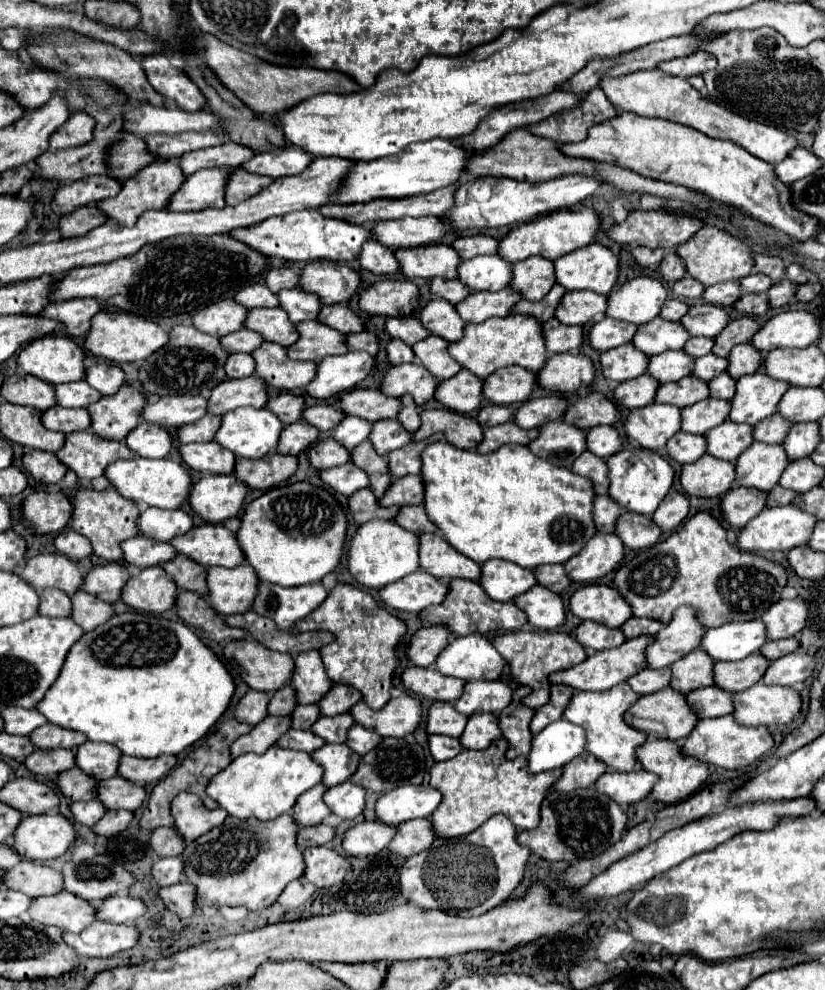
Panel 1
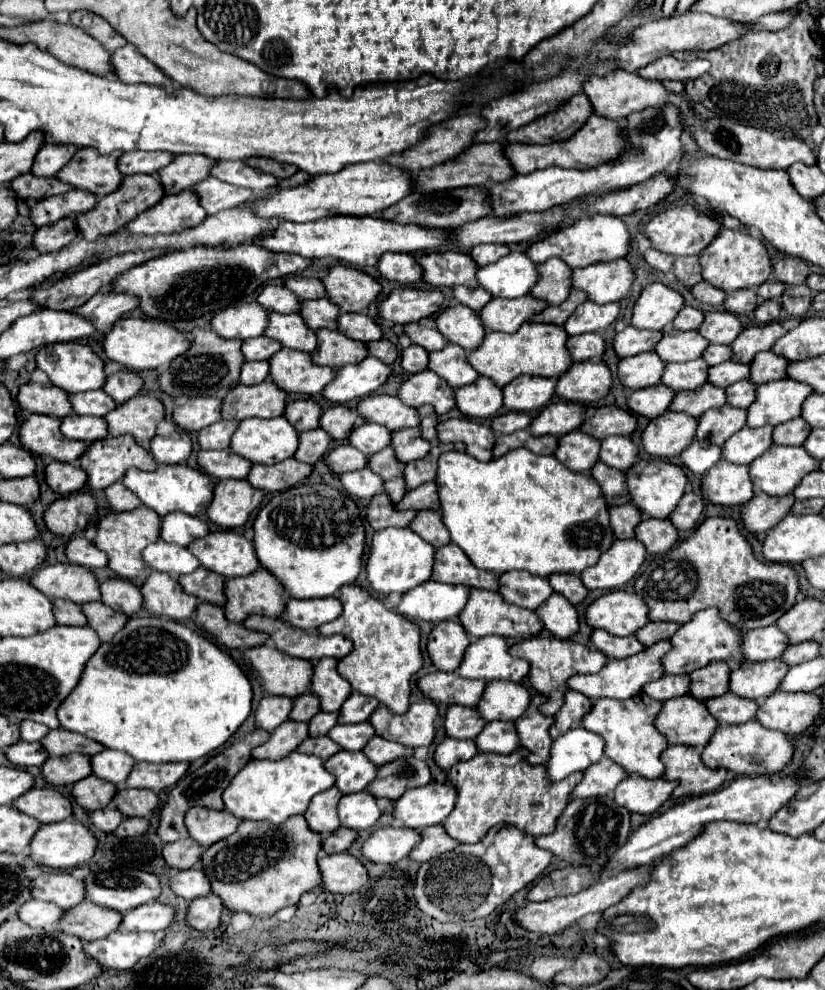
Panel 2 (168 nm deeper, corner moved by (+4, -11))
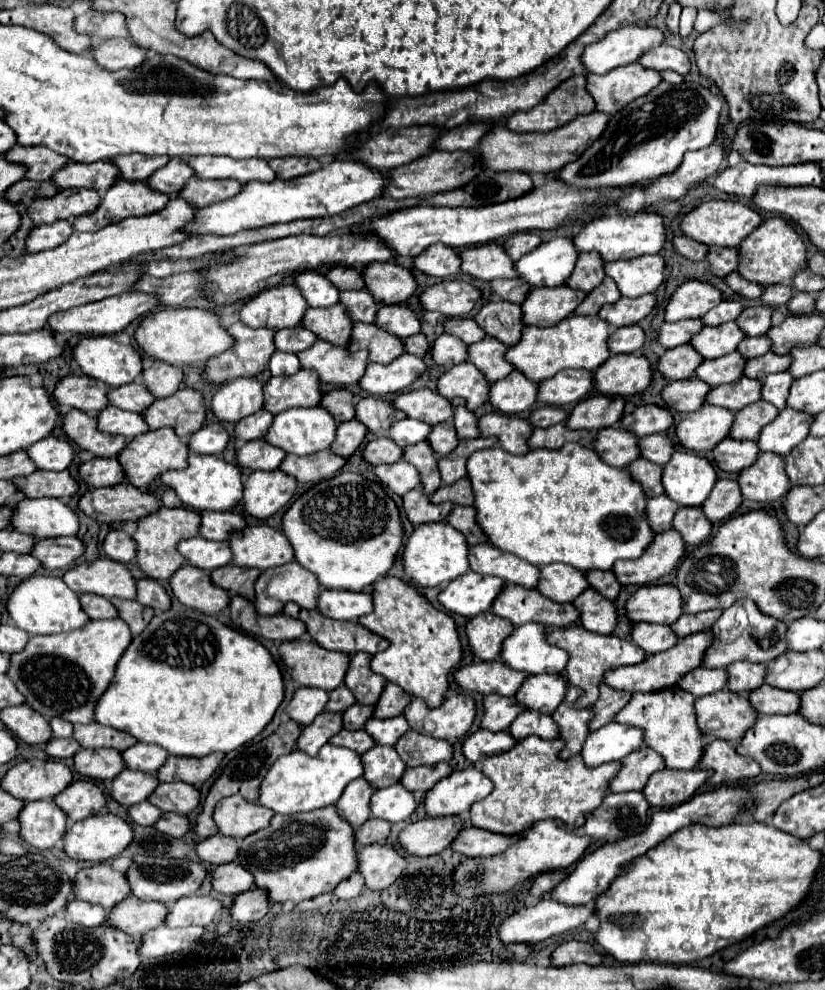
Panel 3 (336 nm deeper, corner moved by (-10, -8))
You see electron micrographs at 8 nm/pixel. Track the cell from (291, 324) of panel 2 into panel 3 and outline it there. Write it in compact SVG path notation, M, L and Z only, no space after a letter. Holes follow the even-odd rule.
M343 303L325 309L307 309L301 325L311 329L323 341L331 341L333 345L347 345L351 337L353 321Z

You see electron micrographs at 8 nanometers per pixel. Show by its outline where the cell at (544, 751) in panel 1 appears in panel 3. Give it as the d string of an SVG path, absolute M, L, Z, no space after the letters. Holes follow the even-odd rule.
M613 721L611 725L589 733L581 755L587 765L597 767L609 761L619 761L639 747L643 747L643 731L639 727Z

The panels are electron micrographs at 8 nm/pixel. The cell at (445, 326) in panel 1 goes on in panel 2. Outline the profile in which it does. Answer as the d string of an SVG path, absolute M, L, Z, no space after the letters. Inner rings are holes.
M449 306L435 318L435 328L451 342L471 352L485 336L481 320L475 310L465 306Z

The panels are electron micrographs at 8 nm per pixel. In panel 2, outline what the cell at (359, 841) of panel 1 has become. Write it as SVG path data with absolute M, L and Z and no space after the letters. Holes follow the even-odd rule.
M387 826L375 830L363 842L361 854L375 864L395 864L397 860L409 856L417 840L421 840L419 832L399 828L399 826Z

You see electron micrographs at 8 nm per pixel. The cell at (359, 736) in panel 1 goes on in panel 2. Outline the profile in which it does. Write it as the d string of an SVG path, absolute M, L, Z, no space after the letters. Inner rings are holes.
M373 736L365 744L365 748L361 752L365 752L365 756L373 764L379 764L379 766L387 764L387 762L391 762L395 758L403 758L403 756L411 756L413 754L413 750L409 750L409 748L397 744L397 742L389 742L389 740L381 738L381 736Z

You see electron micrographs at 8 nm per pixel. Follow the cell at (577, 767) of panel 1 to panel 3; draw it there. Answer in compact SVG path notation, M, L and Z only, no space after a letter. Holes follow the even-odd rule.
M643 747L639 749L639 753L631 753L631 757L623 759L623 769L617 773L615 781L611 781L611 791L639 791L647 785L649 777L655 771L661 771L663 767L663 757L651 747Z

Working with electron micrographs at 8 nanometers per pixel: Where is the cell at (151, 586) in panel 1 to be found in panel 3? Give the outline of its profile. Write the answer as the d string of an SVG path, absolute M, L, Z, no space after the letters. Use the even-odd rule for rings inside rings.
M193 565L181 567L171 577L173 595L187 607L199 609L207 615L217 615L229 605L229 591L217 587L211 581L211 573L205 569L197 569Z

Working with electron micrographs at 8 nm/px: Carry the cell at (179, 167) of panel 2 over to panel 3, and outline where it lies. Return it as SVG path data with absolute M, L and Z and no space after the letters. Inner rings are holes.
M171 159L163 169L157 169L149 179L147 185L159 193L167 193L175 197L179 189L193 177L193 169L185 163L185 159Z

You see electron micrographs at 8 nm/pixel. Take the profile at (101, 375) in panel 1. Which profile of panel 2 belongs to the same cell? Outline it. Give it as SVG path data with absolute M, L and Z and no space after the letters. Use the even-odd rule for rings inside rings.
M119 370L111 376L107 376L105 384L103 384L103 392L107 392L117 404L129 400L131 396L135 396L143 386L143 380L139 378L137 372L129 372L129 370Z

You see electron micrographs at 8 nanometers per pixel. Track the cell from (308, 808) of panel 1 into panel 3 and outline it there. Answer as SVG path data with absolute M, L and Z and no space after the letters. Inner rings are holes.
M363 777L351 781L351 785L347 785L347 789L343 791L343 797L335 803L339 815L345 817L345 821L351 823L353 829L359 829L369 817L371 817L371 795L377 789L365 781Z

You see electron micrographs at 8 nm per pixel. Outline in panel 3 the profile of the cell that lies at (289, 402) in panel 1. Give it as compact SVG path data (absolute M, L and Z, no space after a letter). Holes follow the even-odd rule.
M333 389L329 393L325 393L321 407L331 409L331 413L335 413L335 419L339 423L343 421L351 421L355 419L355 403L353 403L353 393L347 389Z

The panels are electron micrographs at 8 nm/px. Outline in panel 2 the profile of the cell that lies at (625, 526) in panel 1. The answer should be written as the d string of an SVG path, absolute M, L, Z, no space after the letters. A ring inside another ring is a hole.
M643 520L635 528L635 538L645 546L649 554L661 554L667 552L675 540L677 540L677 530L669 520Z

